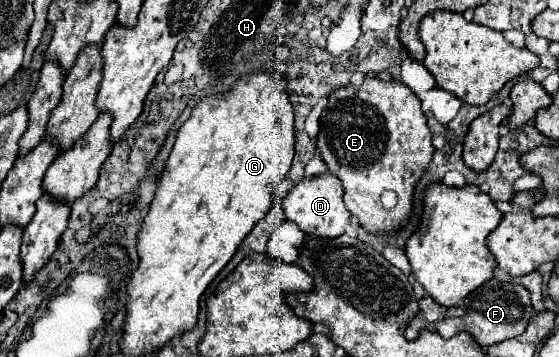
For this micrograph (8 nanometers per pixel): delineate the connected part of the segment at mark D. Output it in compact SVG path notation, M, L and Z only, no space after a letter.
M322 174L316 178L304 178L296 184L294 190L284 200L284 213L290 222L294 222L302 232L310 236L324 236L324 238L338 238L344 234L346 226L350 224L352 214L346 210L342 202L342 182L334 174Z

